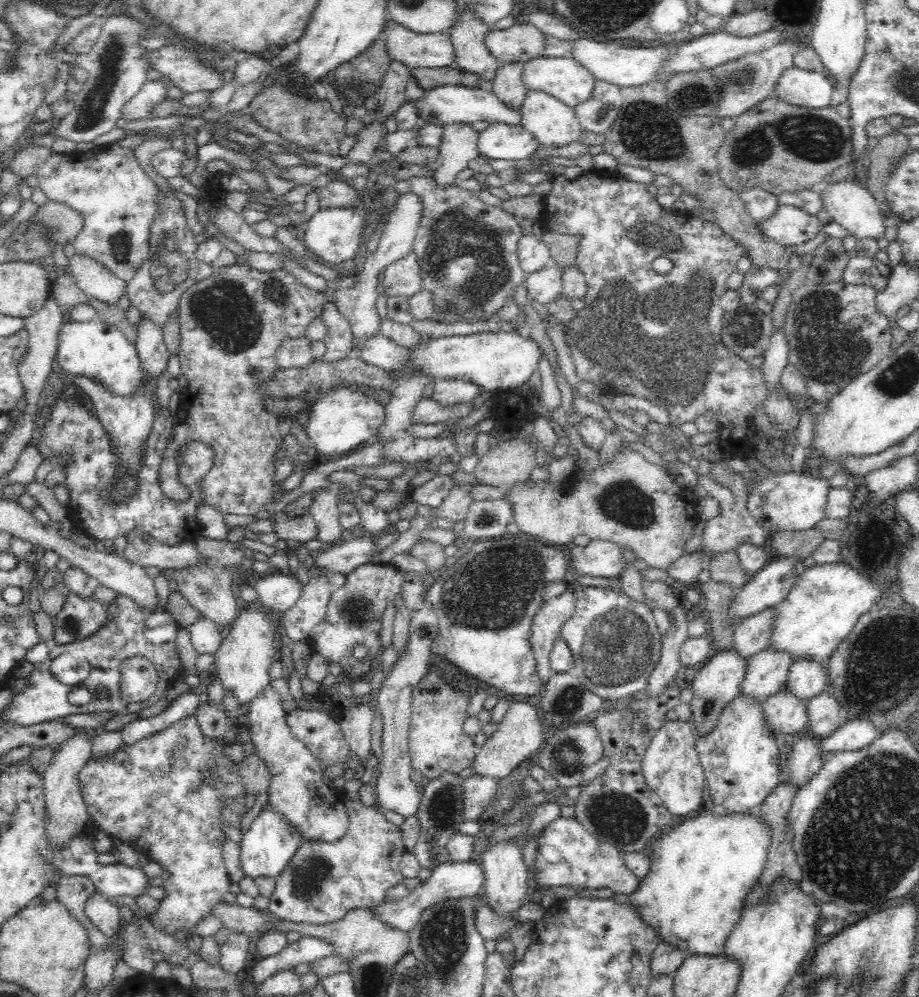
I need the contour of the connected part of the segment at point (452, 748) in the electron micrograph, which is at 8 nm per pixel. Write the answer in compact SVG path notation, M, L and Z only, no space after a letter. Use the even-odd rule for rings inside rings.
M432 668L427 670L419 684L412 688L412 712L409 724L409 754L412 760L412 770L419 770L425 781L437 778L444 772L460 773L474 764L478 748L473 737L464 731L463 724L468 716L468 694L452 688L440 674L436 674Z

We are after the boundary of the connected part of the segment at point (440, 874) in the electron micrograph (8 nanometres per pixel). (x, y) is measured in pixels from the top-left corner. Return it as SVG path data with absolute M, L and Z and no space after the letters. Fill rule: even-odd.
M472 859L466 862L452 862L451 860L444 864L439 864L433 868L429 879L423 881L420 886L410 890L410 892L400 900L393 902L386 900L382 904L374 907L377 916L386 924L395 926L404 932L409 932L418 924L422 910L437 904L437 901L442 901L442 898L458 898L458 896L477 896L482 893L485 874L481 864Z

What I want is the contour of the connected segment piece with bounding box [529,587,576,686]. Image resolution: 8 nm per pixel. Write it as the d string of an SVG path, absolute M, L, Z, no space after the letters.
M567 587L560 595L541 604L534 616L529 640L535 657L537 676L544 686L553 674L550 654L554 642L561 633L562 626L574 615L575 602L575 594Z

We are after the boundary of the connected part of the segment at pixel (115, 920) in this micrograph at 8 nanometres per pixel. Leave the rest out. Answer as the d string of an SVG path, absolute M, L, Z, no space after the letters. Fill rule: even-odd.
M95 891L84 903L84 912L94 926L102 931L103 935L116 934L120 926L120 905L115 899L106 898L99 891Z

